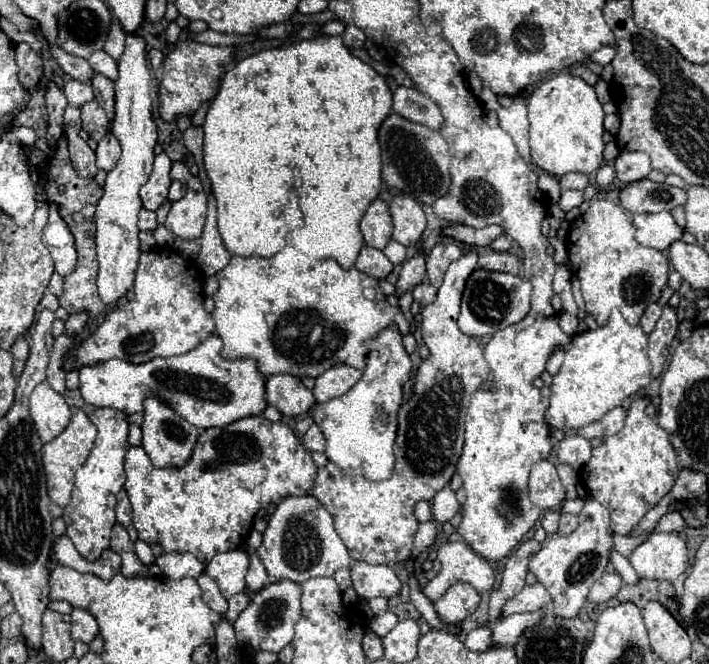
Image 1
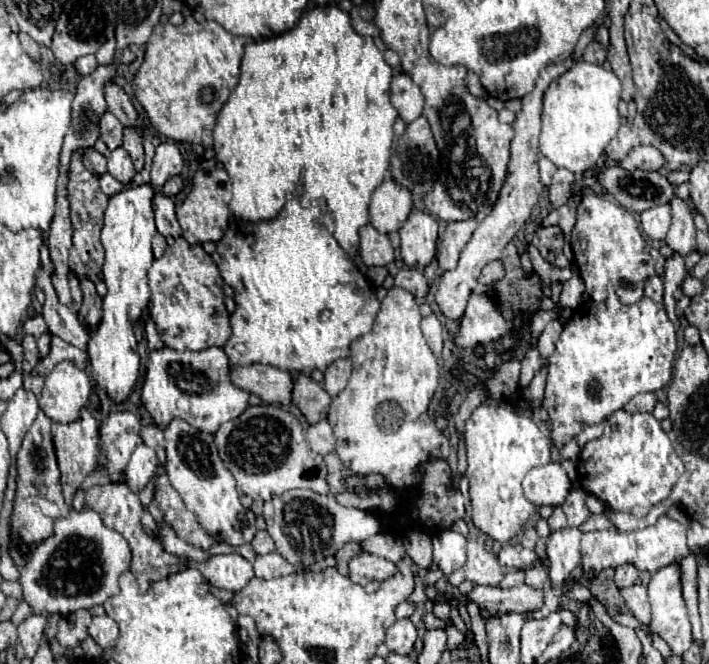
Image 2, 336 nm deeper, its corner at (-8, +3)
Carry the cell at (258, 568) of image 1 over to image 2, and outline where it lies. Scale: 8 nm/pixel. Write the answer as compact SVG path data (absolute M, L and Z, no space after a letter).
M258 530L254 540L252 540L252 548L256 554L270 554L274 552L274 540L270 540L270 534L266 530Z

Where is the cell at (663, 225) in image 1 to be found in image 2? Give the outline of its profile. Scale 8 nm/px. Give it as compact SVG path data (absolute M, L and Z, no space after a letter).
M664 204L664 206L644 210L640 214L640 224L642 224L642 230L652 240L664 240L668 228L670 228L670 218L672 218L672 210L668 204Z

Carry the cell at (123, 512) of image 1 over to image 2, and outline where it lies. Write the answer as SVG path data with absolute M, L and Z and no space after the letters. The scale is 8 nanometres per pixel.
M140 444L132 456L130 456L130 462L126 466L126 484L138 492L140 488L144 488L148 484L148 480L154 476L156 472L156 466L158 466L158 458L156 458L156 452L152 448L148 448L146 444Z

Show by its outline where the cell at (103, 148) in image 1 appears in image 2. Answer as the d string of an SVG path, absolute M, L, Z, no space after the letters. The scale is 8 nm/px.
M116 148L110 154L110 158L108 158L108 174L112 174L122 184L128 184L134 178L136 170L134 170L132 160L130 160L130 156L128 156L128 152L124 148Z

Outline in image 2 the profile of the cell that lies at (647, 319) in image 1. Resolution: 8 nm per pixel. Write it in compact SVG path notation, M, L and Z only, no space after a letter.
M658 274L650 276L650 280L646 280L646 284L644 284L644 294L650 296L654 302L662 302L664 284L662 284L662 278L660 278Z

